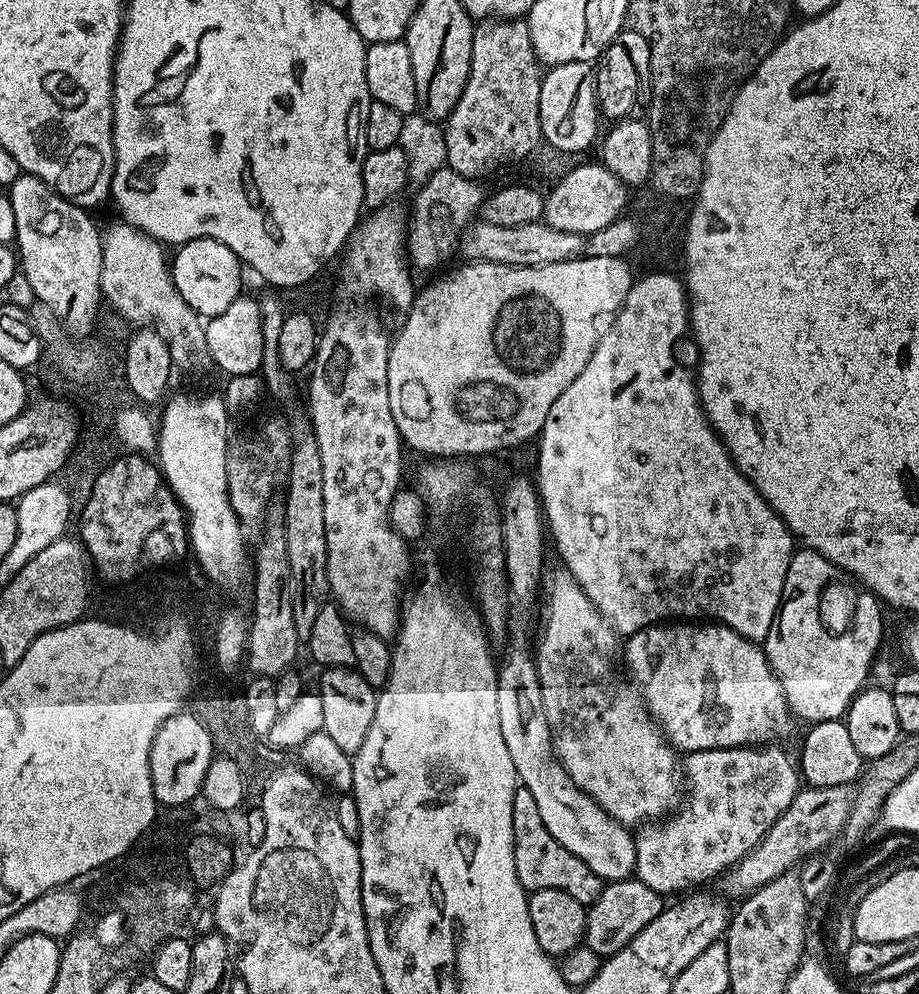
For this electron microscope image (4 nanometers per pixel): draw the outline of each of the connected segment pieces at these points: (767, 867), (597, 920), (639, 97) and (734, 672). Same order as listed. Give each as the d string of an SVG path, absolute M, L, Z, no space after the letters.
M848 784L821 788L803 787L796 793L790 806L775 820L758 846L719 877L718 885L720 884L723 891L721 893L732 900L743 899L784 872L791 871L808 857L823 853L827 849L824 847L835 836L839 837L847 824L852 797Z
M629 878L605 883L595 902L587 905L588 917L584 923L583 947L594 950L594 954L602 958L613 956L639 932L646 930L646 926L650 926L650 922L654 922L654 918L658 918L658 914L662 914L665 907L665 897L650 890L646 882Z
M622 30L610 42L594 68L594 95L598 112L608 122L619 122L631 117L636 107L649 99L652 91L650 74L650 46L642 34L631 30Z
M672 622L665 626L663 623L653 624L650 628L638 630L634 635L627 637L622 644L622 660L628 663L627 675L631 683L638 689L638 694L644 699L644 707L647 708L649 716L656 721L661 732L664 733L669 744L681 753L701 752L711 748L746 748L749 746L768 746L776 740L788 728L790 713L788 703L782 694L782 686L778 678L772 673L768 665L768 659L764 656L764 649L757 641L747 640L742 634L730 630L726 625L719 622Z

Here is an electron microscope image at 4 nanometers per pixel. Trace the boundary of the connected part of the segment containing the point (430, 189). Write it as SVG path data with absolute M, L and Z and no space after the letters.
M447 166L440 168L421 186L410 204L409 229L406 237L406 255L411 267L436 268L443 260L457 255L461 233L475 219L486 195L480 182L473 177L458 174Z

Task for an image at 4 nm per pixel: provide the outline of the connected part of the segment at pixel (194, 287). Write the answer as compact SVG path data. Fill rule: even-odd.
M198 238L179 245L175 252L176 257L172 256L170 260L173 284L186 304L200 317L211 318L222 314L230 302L241 296L243 288L240 287L244 284L240 277L242 265L230 246L214 238Z

